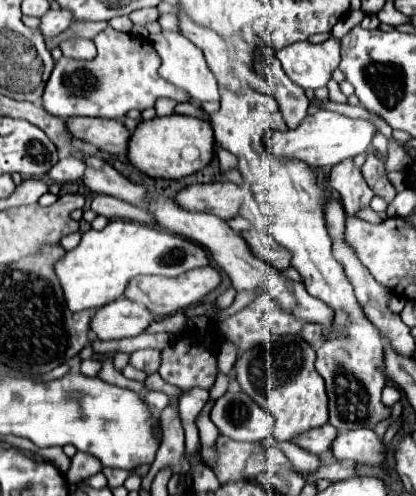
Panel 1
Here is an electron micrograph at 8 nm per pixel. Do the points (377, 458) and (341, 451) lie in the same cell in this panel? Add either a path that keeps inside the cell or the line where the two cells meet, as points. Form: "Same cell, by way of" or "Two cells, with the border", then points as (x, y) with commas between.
Same cell, by way of (359, 457)

